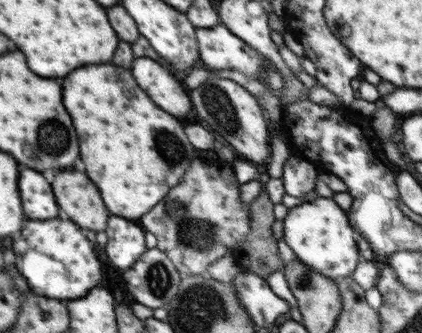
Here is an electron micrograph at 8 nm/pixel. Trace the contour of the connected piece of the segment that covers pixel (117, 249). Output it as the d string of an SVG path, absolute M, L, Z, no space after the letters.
M111 216L111 228L107 228L105 254L117 268L131 268L148 249L145 246L146 231L140 225L131 224L125 218Z

